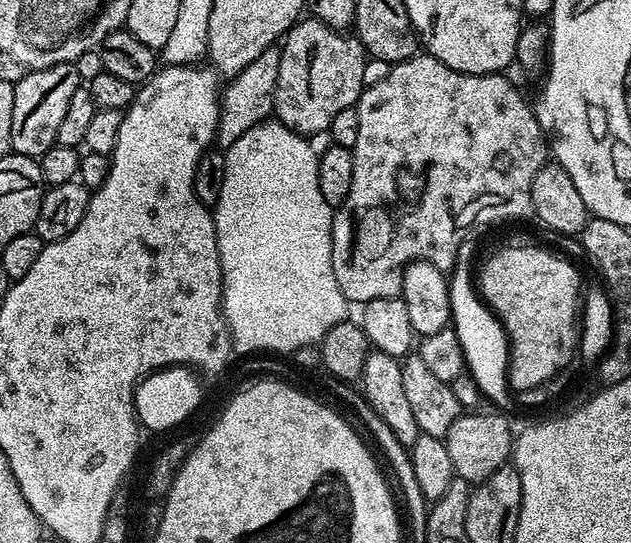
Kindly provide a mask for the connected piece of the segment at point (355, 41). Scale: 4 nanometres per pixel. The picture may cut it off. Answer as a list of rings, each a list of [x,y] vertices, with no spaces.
[[[315,16],[305,17],[289,28],[278,50],[280,63],[273,92],[275,121],[305,136],[323,135],[338,112],[355,107],[366,85],[366,55],[359,38],[346,35]]]

